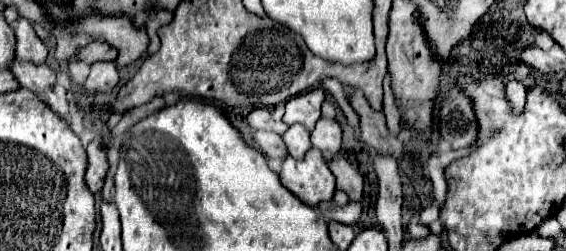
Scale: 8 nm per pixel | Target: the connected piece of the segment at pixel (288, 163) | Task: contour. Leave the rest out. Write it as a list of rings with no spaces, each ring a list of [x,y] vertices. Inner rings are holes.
[[[311,147],[303,159],[285,155],[279,177],[283,187],[287,187],[293,195],[311,207],[333,199],[335,177],[315,147]]]

